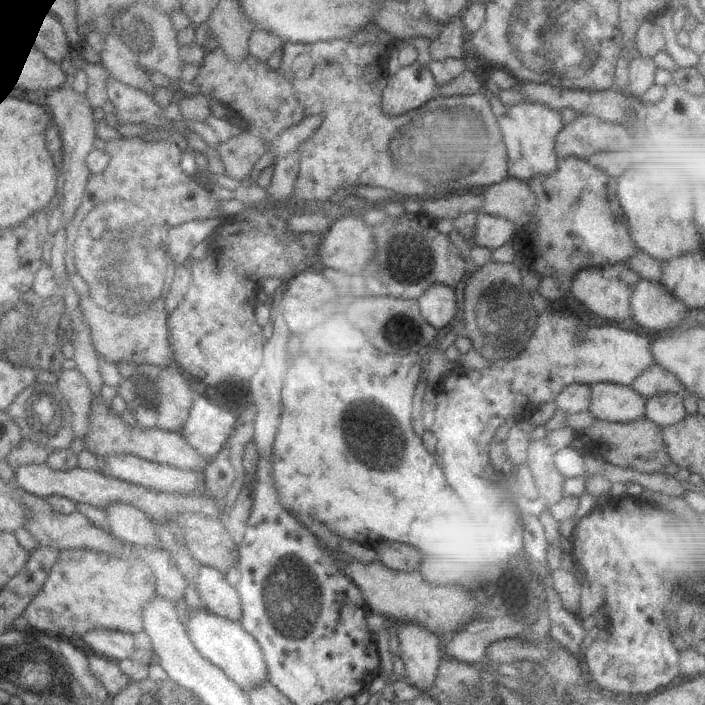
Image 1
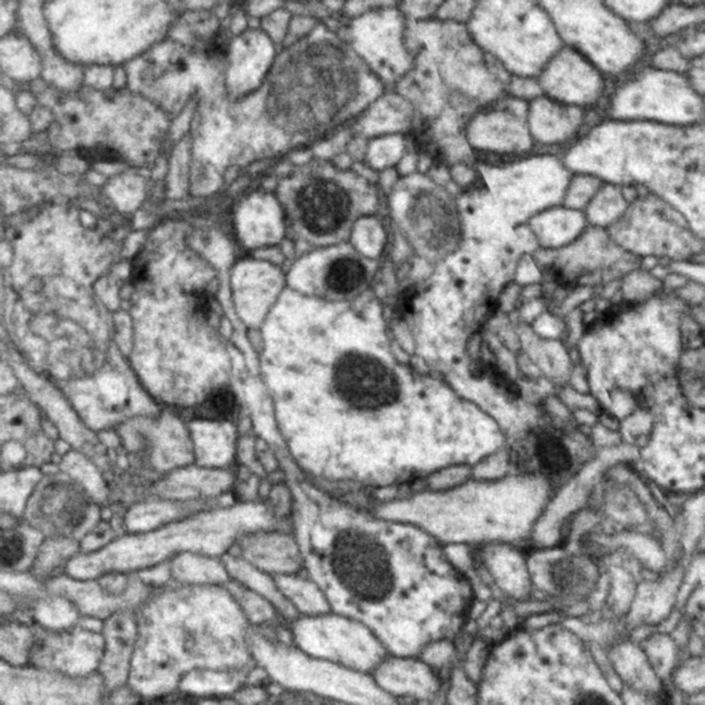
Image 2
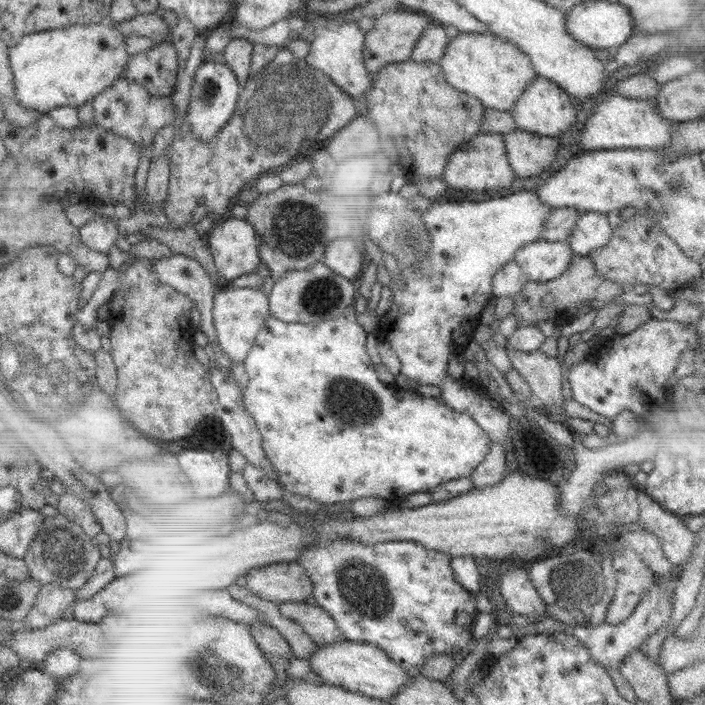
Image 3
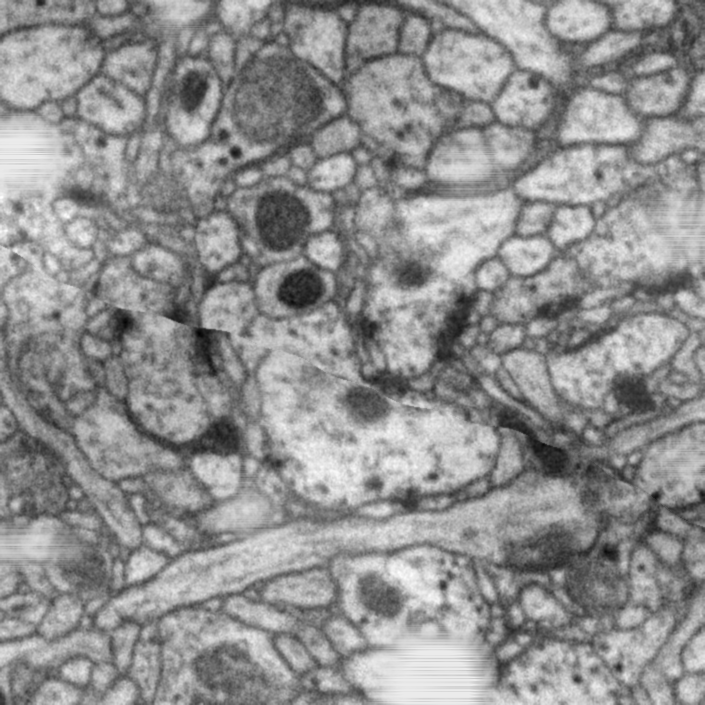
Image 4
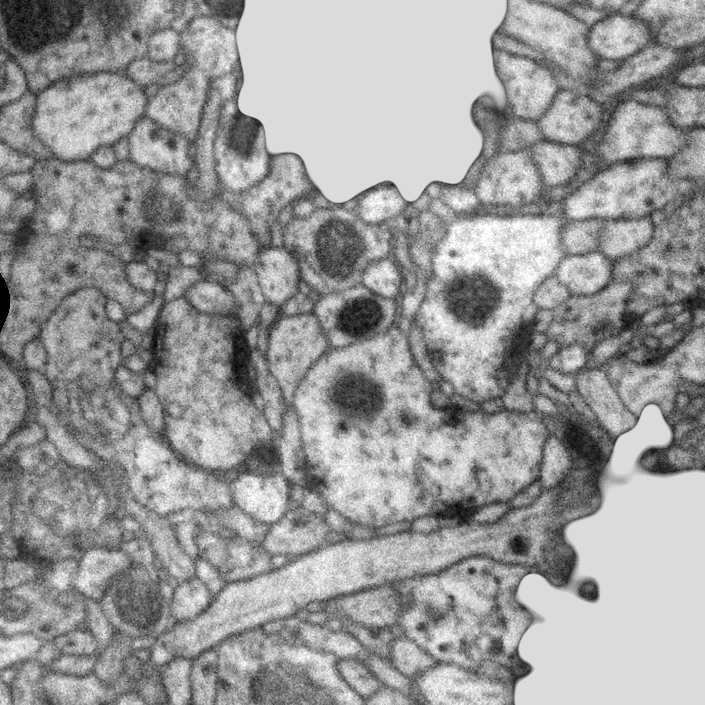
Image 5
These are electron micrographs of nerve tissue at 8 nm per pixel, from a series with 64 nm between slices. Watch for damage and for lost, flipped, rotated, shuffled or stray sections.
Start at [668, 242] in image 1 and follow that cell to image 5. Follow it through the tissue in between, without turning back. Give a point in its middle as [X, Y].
[517, 87]

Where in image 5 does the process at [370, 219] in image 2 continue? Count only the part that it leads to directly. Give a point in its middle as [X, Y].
[382, 277]

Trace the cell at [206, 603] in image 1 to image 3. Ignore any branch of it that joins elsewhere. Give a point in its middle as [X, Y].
[316, 623]

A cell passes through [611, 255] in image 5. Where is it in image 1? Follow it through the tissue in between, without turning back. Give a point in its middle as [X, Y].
[661, 409]

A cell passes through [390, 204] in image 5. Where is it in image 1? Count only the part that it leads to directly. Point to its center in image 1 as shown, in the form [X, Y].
[492, 232]

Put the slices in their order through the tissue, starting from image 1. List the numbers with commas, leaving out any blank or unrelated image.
1, 2, 3, 4, 5

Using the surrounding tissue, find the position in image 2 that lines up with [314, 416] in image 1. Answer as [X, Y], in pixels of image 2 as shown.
[305, 391]

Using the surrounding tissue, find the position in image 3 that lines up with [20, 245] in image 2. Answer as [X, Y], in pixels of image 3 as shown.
[1, 291]

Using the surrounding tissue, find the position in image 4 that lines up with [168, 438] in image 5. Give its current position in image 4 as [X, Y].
[125, 407]

